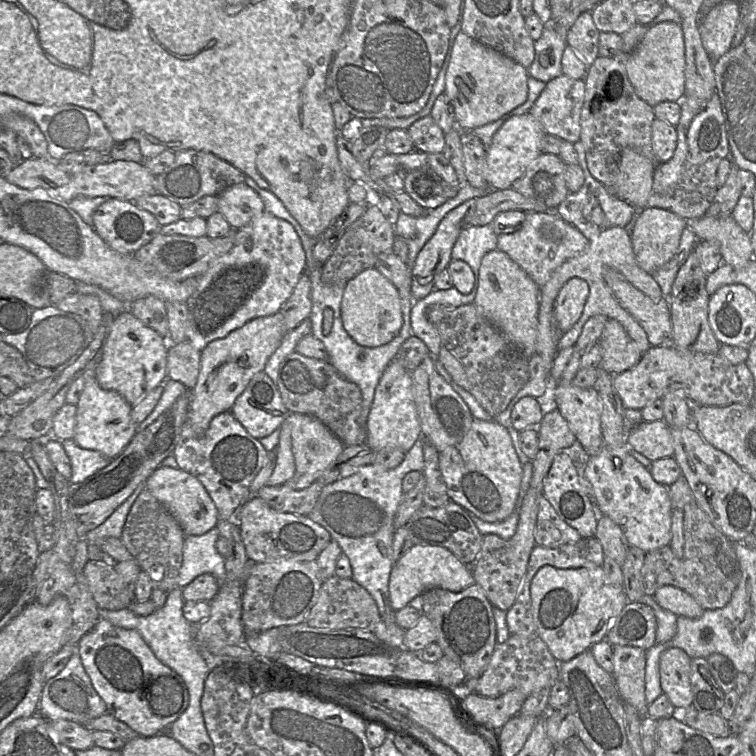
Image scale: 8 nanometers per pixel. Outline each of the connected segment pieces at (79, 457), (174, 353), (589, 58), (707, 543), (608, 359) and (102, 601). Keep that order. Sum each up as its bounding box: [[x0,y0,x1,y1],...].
[[61,439,112,484],[166,340,201,390],[566,12,600,67],[641,500,741,609],[598,319,643,375],[83,560,133,610]]

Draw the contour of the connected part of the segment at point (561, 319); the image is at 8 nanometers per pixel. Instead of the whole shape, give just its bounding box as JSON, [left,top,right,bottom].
[554,276,588,332]

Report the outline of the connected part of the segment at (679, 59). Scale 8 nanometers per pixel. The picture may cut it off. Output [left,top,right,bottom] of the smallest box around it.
[625,21,685,106]

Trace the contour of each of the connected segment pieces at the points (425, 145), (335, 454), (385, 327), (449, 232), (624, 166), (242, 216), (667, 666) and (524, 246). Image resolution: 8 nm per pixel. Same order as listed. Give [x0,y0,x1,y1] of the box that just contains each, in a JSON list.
[[408,115,445,153],[284,412,345,490],[341,267,403,346],[411,198,476,301],[615,147,656,210],[218,183,264,230],[659,648,692,708],[497,210,590,288]]

